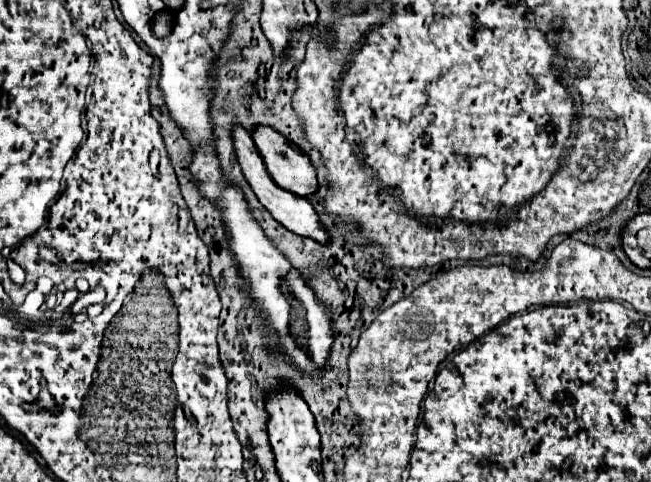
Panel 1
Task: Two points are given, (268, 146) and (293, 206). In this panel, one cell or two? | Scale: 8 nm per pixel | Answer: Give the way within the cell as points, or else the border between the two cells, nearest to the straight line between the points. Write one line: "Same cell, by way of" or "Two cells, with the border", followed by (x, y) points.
Two cells, with the border (250, 132), (271, 179), (279, 187), (299, 197), (309, 197)

